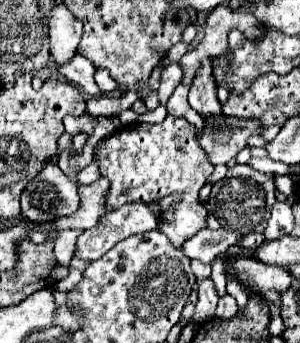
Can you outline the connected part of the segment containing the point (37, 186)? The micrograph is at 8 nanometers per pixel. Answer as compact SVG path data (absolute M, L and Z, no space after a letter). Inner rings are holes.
M46 163L22 191L22 215L30 221L54 221L74 215L80 207L76 183L72 183L62 169Z

